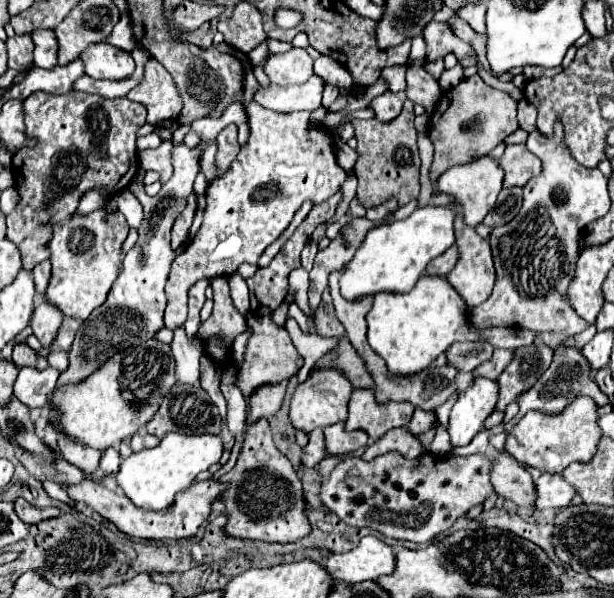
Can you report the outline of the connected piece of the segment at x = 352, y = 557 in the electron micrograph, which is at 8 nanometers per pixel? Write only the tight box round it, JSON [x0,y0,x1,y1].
[324,536,396,582]

